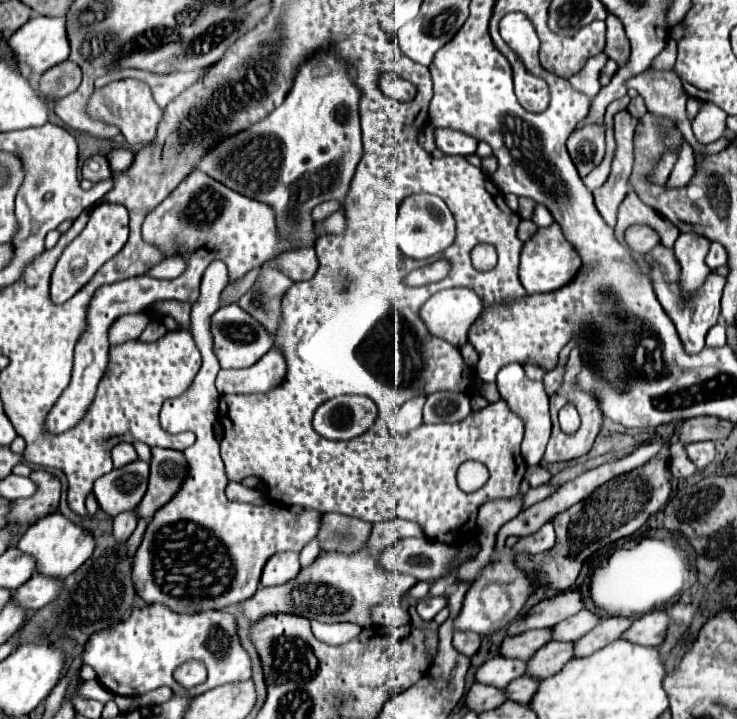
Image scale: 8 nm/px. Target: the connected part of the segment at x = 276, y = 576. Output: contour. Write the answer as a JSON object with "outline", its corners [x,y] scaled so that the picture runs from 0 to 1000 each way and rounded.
{"outline":[[[388,766],[388,769],[377,769],[372,772],[358,794],[355,794],[355,808],[353,814],[383,814],[383,811],[393,811],[402,805],[407,794],[407,786],[404,786],[404,769],[396,769],[396,766]]]}

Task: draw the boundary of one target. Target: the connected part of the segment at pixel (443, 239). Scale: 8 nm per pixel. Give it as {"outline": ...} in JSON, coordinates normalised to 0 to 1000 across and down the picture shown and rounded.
{"outline":[[[551,274],[540,293],[540,344],[556,360],[575,360],[600,352],[619,327],[619,307],[597,274]]]}

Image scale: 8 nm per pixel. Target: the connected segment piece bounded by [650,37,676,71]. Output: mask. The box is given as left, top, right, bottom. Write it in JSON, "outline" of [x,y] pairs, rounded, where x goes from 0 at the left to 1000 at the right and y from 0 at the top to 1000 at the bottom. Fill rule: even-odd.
{"outline":[[[909,51],[904,57],[904,65],[893,74],[893,82],[882,90],[882,96],[887,96],[887,99],[909,99],[915,85],[917,85],[917,57]]]}

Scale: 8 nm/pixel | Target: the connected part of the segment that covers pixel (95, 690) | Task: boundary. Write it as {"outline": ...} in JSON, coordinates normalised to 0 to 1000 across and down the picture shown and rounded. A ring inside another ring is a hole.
{"outline":[[[114,947],[109,955],[109,967],[119,969],[119,972],[133,972],[136,978],[155,972],[155,967],[149,961],[144,961],[144,955],[138,955],[138,950],[133,950],[133,947]]]}

